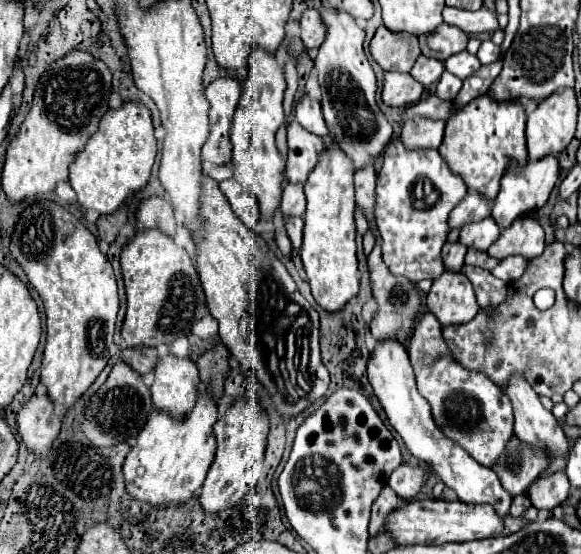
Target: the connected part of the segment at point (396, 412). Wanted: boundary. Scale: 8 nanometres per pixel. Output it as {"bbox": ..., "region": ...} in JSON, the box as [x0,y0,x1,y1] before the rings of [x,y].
{"bbox":[367,341,511,517],"region":[[[393,341],[377,343],[375,353],[369,357],[367,375],[373,385],[375,395],[379,397],[379,401],[389,417],[389,423],[401,435],[401,439],[403,439],[405,447],[411,451],[411,455],[417,457],[419,461],[427,463],[435,471],[435,475],[449,489],[453,489],[457,493],[459,501],[469,503],[469,505],[489,503],[497,511],[497,515],[505,517],[511,507],[511,495],[501,487],[499,477],[495,475],[493,469],[479,465],[473,457],[467,455],[467,451],[463,451],[463,447],[459,447],[457,443],[453,443],[453,439],[443,435],[443,431],[441,431],[441,427],[437,427],[437,423],[433,423],[429,403],[417,391],[413,367],[411,367],[405,347],[397,341],[395,343]]]}

